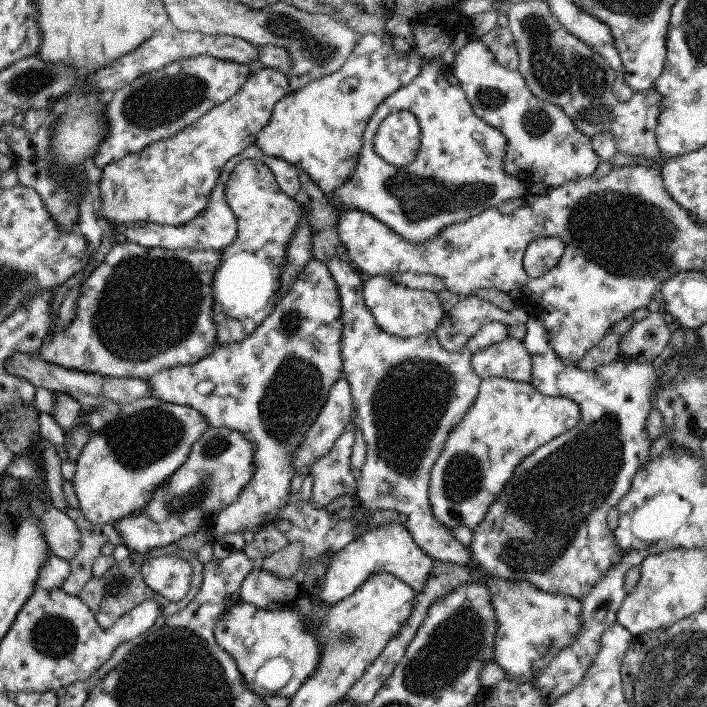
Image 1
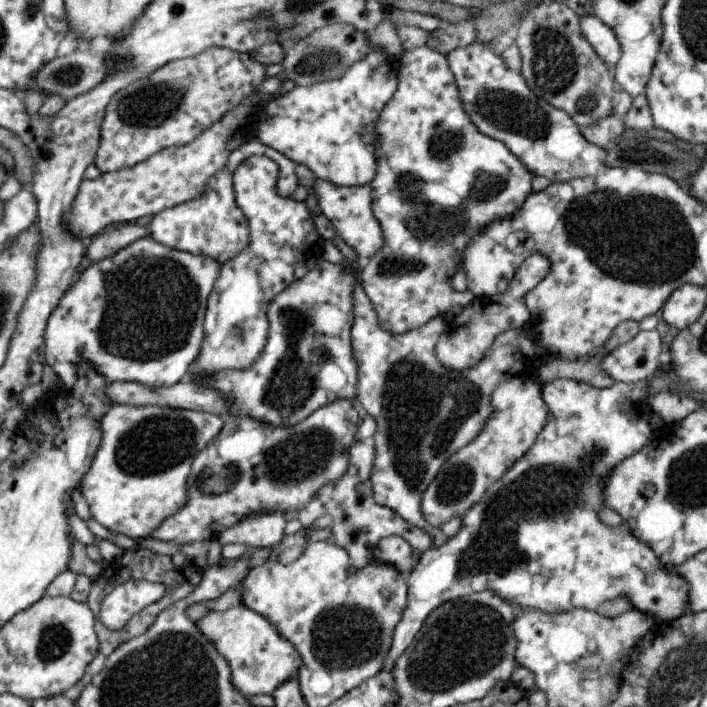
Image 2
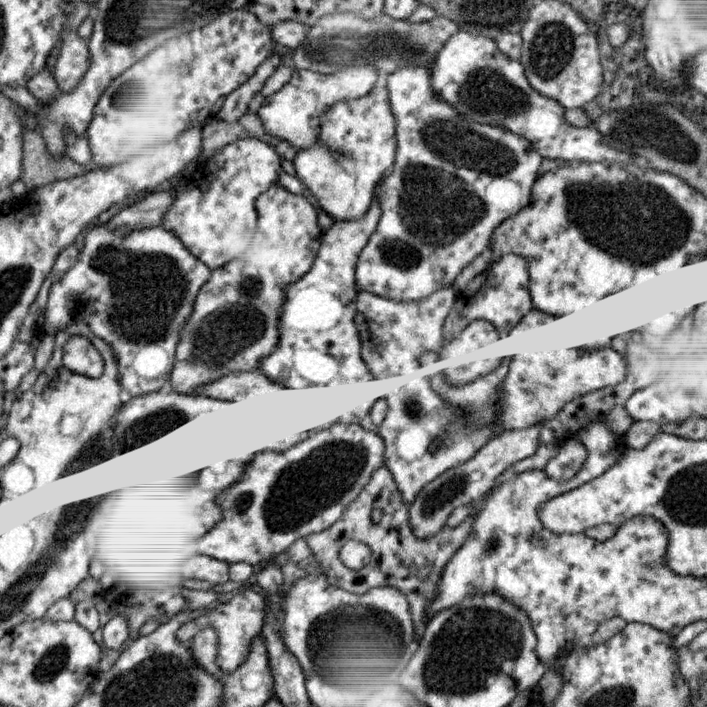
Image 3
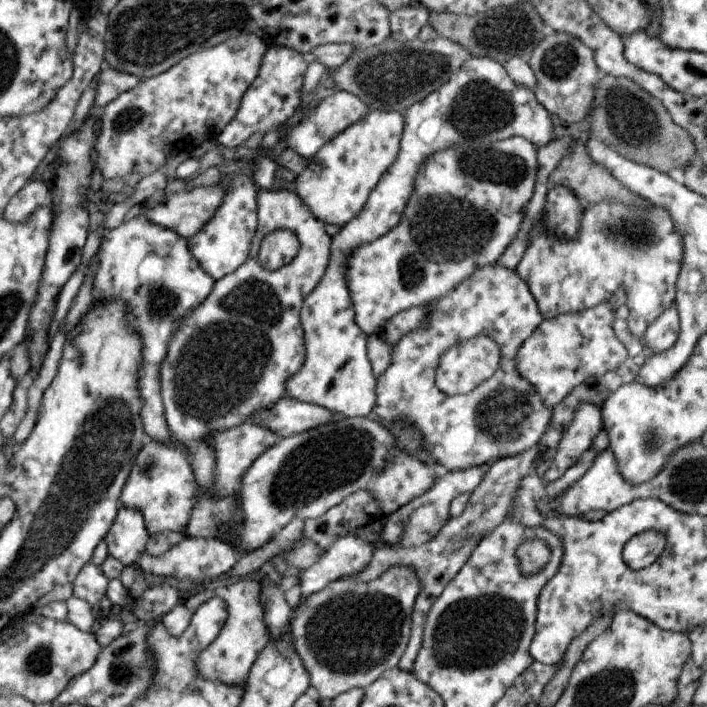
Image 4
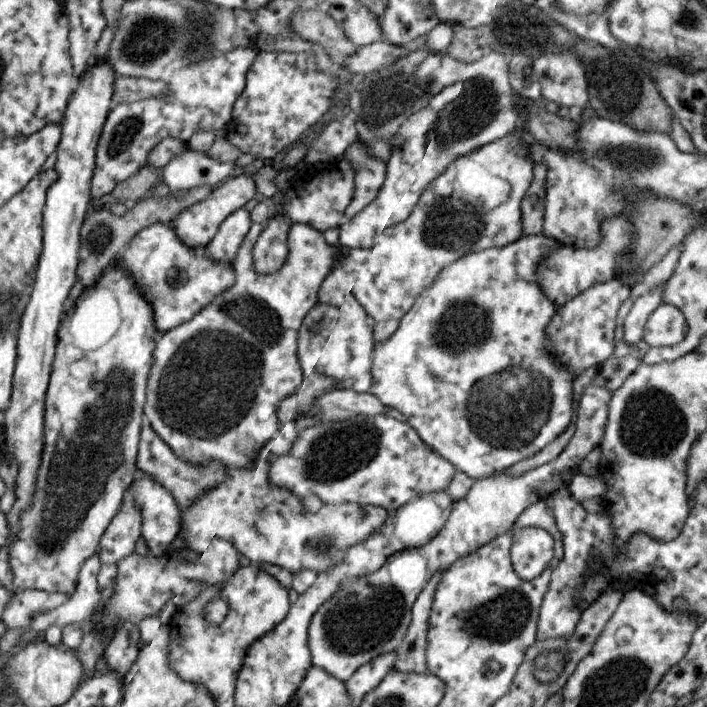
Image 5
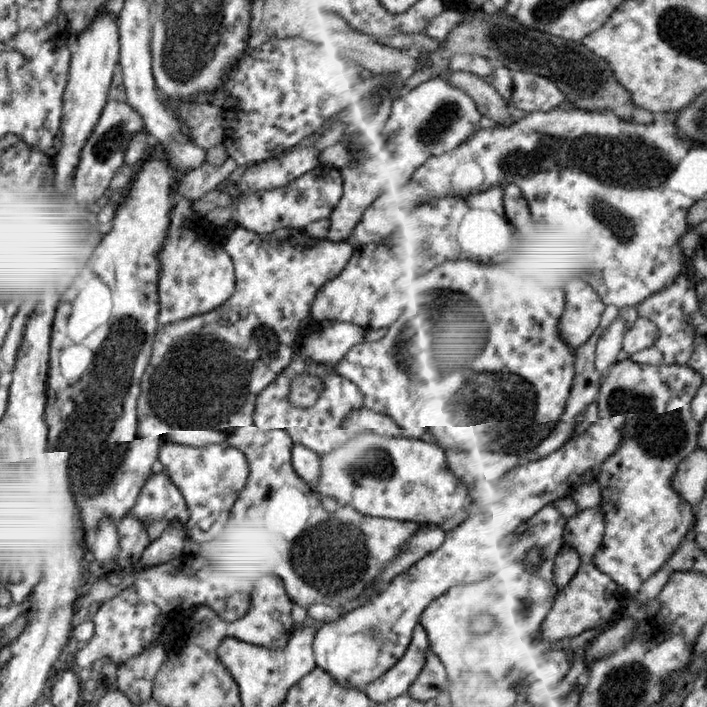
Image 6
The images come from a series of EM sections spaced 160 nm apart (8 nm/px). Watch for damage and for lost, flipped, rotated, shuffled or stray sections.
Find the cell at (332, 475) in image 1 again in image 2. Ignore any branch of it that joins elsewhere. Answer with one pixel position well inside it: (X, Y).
(359, 524)

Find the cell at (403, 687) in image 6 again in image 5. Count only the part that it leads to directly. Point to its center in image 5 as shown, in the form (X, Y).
(370, 675)

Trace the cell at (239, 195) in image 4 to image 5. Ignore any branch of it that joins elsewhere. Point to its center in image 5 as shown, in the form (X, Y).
(222, 247)

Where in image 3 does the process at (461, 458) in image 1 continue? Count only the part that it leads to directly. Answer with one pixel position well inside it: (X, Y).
(458, 487)

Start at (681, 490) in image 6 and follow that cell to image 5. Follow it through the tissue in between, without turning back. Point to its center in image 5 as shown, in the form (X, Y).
(703, 457)

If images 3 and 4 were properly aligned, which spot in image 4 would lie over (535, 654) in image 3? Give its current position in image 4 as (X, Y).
(531, 643)

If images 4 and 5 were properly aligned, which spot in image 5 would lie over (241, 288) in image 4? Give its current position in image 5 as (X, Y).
(236, 297)

